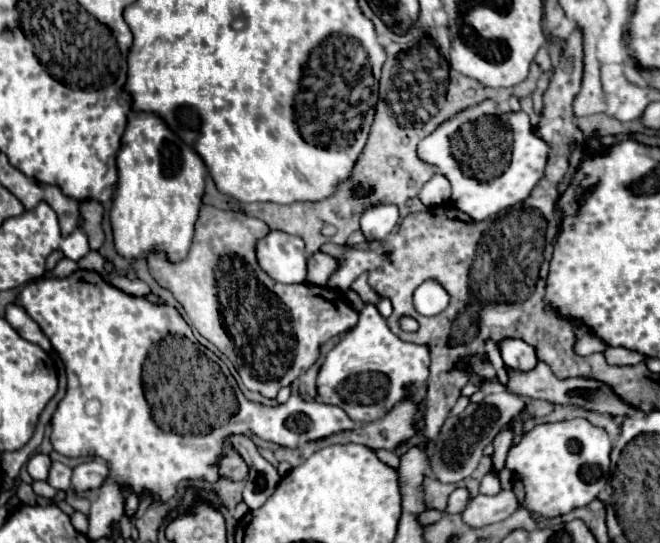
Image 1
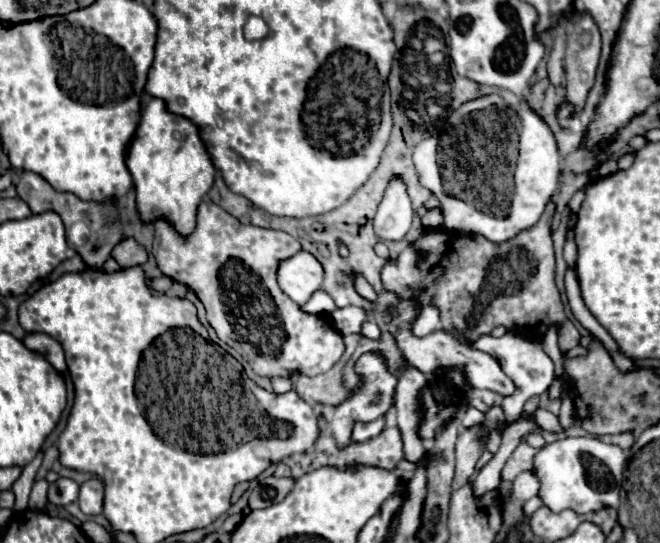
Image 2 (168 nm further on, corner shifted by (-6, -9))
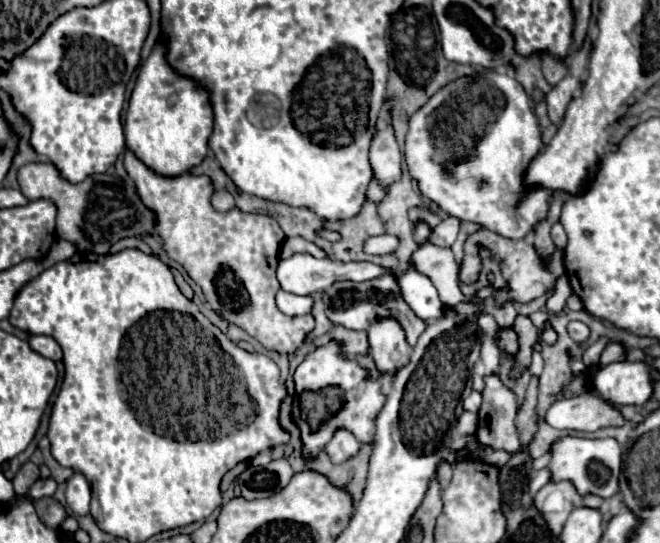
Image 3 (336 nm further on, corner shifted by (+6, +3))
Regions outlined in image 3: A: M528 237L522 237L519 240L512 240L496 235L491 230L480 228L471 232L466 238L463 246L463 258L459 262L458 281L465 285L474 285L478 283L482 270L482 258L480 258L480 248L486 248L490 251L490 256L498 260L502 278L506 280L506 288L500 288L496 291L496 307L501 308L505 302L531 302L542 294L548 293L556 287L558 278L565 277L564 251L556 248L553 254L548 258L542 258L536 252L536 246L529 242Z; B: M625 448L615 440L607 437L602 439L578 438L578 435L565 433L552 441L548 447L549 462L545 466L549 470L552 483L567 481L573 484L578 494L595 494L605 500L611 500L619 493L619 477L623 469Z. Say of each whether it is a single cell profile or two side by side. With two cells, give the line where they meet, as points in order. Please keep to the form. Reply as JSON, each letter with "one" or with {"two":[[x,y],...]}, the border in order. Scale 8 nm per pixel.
{"A":"one","B":"one"}

